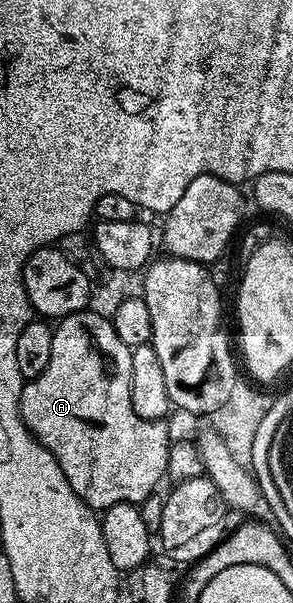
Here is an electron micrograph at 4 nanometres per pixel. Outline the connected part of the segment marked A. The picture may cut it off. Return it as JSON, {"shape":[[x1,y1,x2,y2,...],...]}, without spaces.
{"shape":[[90,312,73,313,72,315,61,318,53,326,52,359,48,359,48,367,44,367,44,371,40,371,40,375,29,378,22,386,22,394,20,395,20,415,22,416,22,423,29,429,31,436,37,438,43,447,53,455,56,463,60,463,60,471,64,471,68,483,72,483,72,491,76,491,76,495,80,495,80,499,84,504,89,505,91,509,105,511,113,507,116,503,128,503,129,505,141,506,144,499,155,496,157,489,154,488,161,481,164,481,166,477,168,451,170,450,172,434,166,430,166,427,168,427,166,421,140,419,140,415,136,415,136,411,132,411,132,399,130,398,130,384,132,383,131,350,120,340,120,335,116,335,116,327,109,316,101,317,98,313]]}

